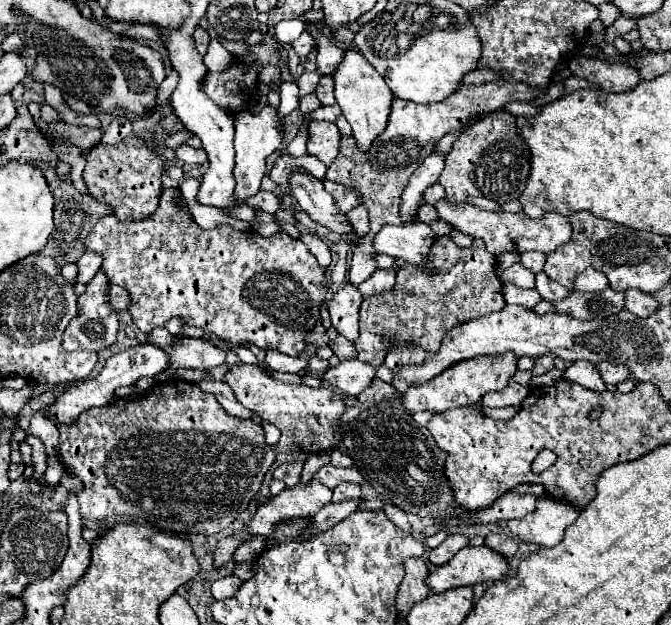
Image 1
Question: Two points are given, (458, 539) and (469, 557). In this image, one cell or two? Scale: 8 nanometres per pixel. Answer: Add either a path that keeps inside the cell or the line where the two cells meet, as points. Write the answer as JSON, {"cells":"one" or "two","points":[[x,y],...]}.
{"cells":"two","points":[[431,567],[443,566],[451,562],[456,557],[456,554],[460,553],[460,550],[469,546]]}

